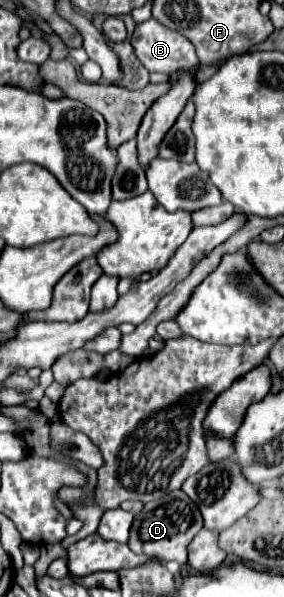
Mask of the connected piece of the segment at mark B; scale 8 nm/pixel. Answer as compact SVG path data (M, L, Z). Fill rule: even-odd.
M154 18L136 26L132 34L132 46L138 60L150 72L164 72L172 76L192 70L200 64L194 44L180 32L158 24Z

